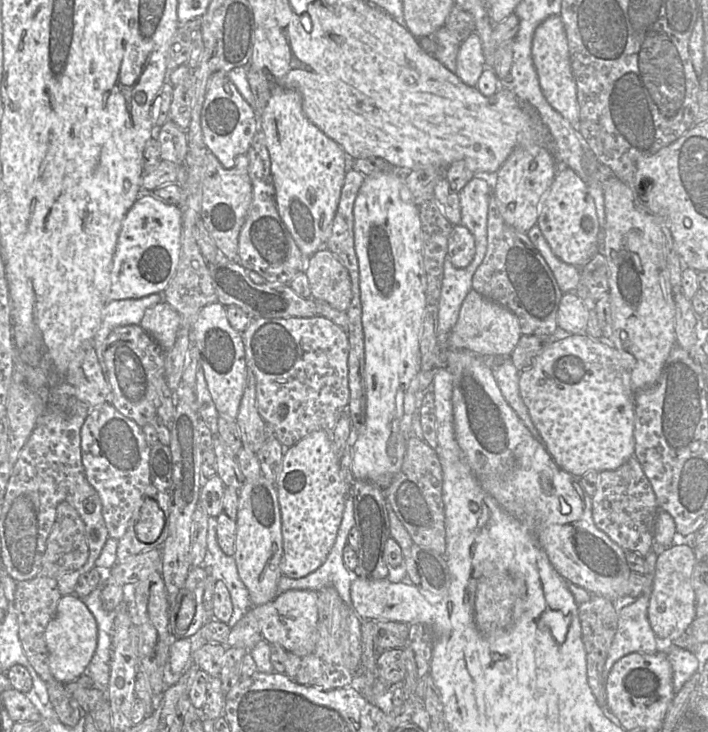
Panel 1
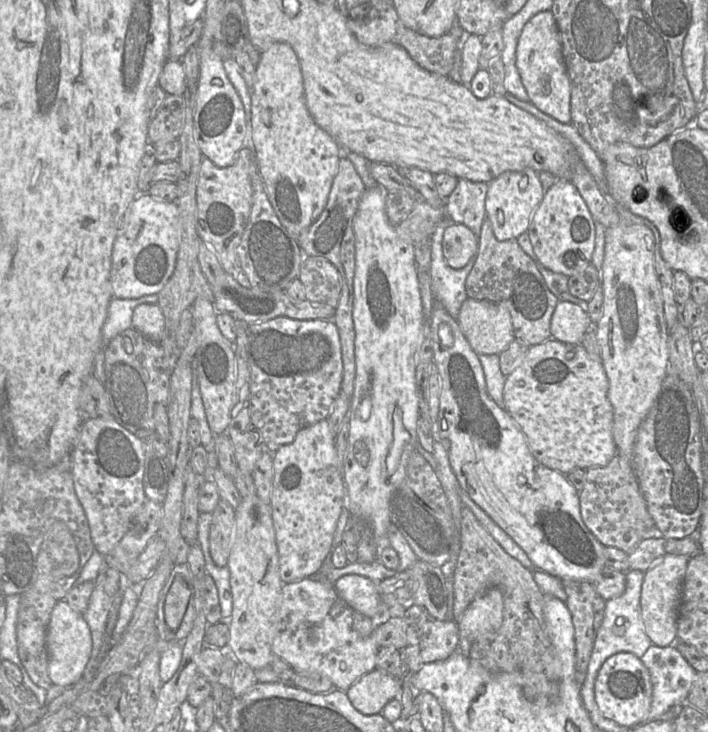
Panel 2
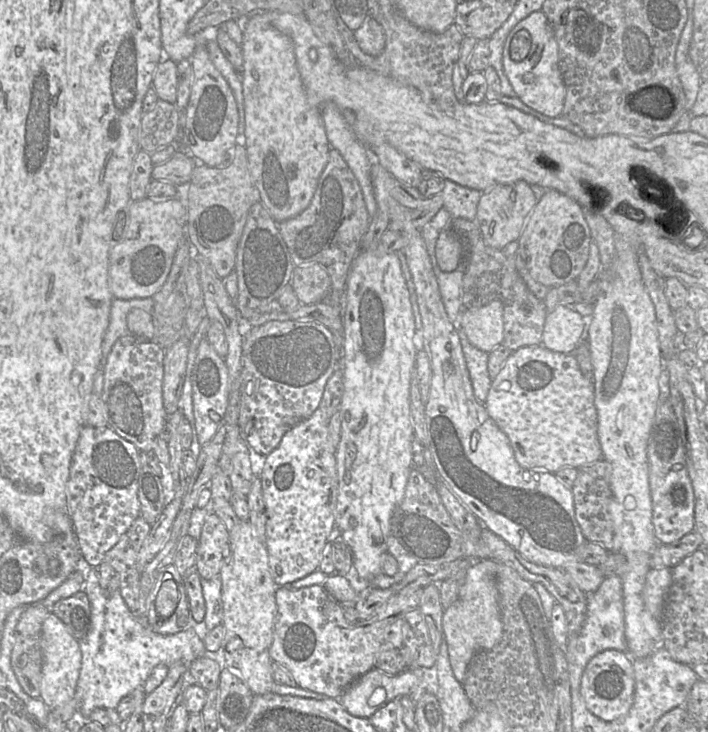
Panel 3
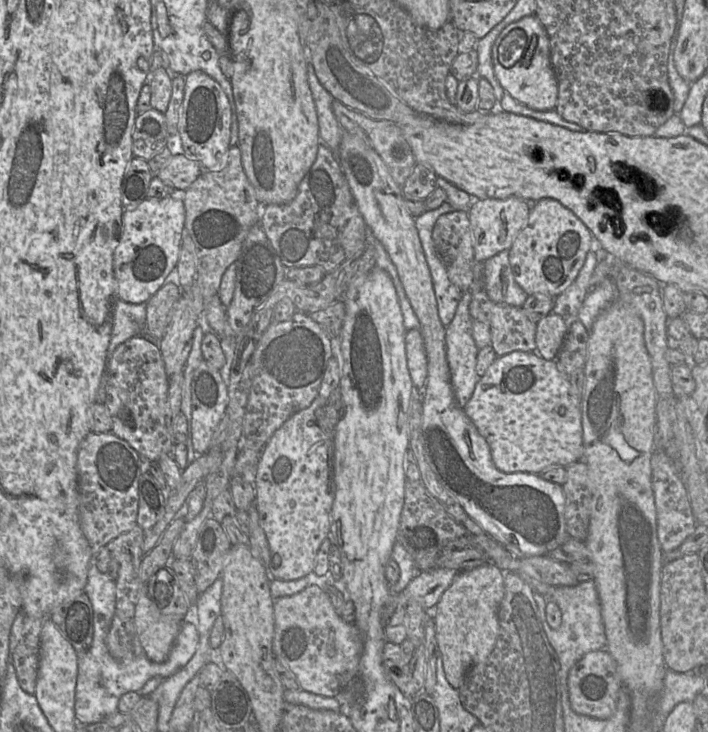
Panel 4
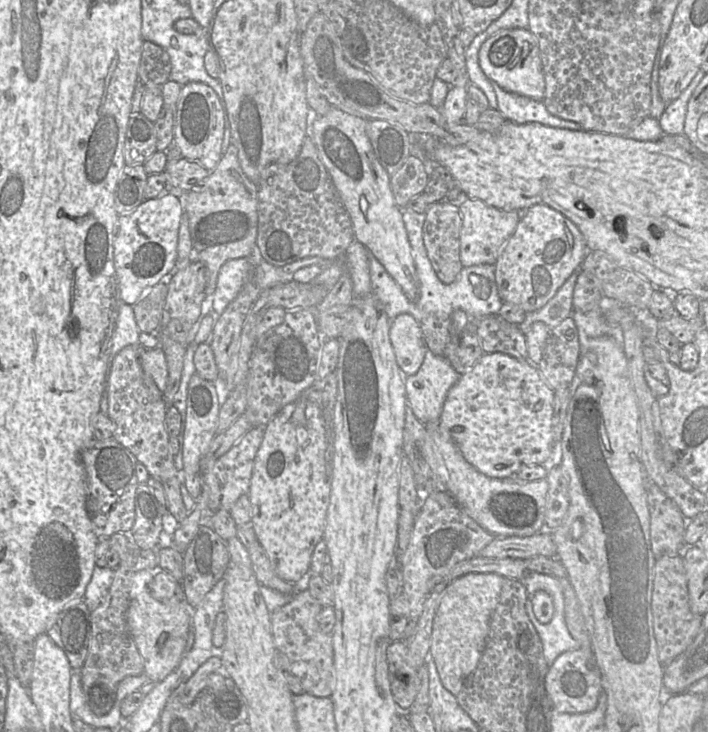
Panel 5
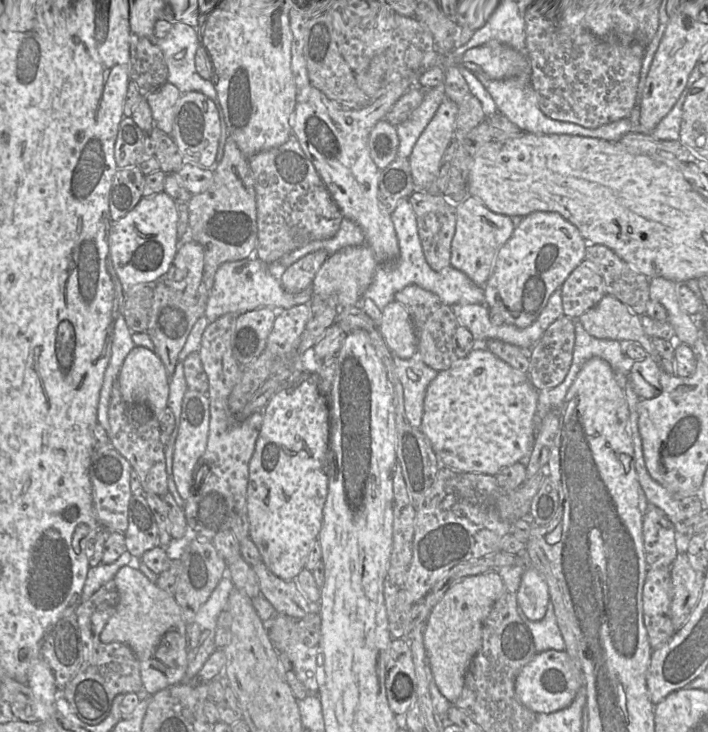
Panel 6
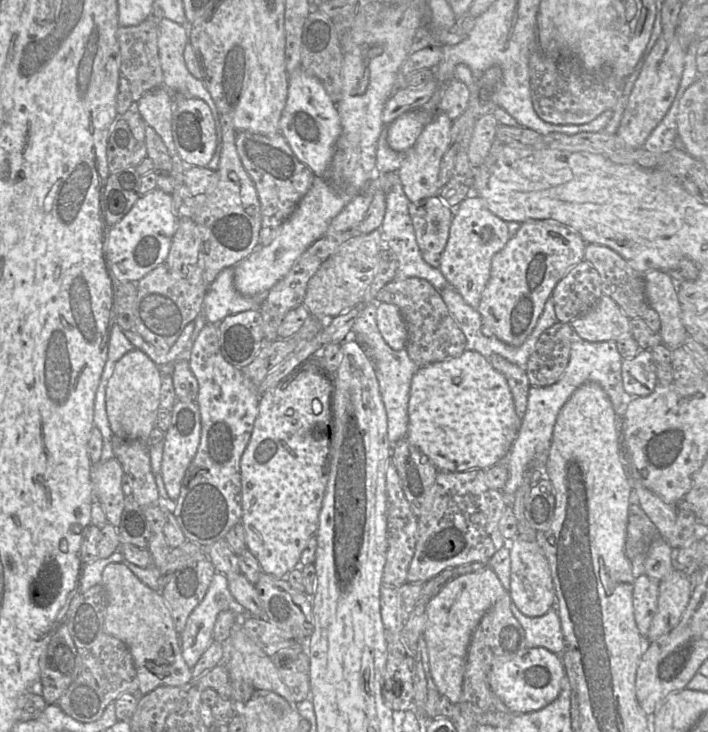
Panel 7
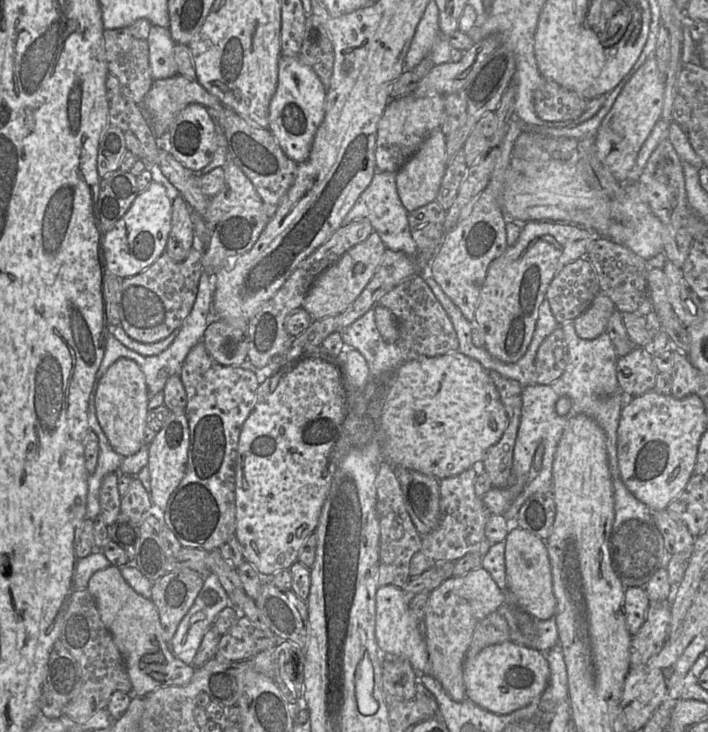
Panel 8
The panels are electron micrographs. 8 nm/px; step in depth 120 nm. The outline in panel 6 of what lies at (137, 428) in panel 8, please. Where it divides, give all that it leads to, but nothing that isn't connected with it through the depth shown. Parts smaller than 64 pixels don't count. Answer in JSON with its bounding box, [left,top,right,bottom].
[117,346,169,414]

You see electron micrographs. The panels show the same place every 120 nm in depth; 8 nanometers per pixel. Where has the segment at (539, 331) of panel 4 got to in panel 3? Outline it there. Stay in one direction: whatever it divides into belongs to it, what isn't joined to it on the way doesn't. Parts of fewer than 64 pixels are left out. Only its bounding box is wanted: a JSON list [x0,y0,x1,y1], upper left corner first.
[541,306,584,354]

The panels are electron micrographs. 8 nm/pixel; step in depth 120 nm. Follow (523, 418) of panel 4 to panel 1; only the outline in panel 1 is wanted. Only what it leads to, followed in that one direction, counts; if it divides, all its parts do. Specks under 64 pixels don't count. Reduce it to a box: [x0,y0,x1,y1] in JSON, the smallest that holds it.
[519,334,635,478]

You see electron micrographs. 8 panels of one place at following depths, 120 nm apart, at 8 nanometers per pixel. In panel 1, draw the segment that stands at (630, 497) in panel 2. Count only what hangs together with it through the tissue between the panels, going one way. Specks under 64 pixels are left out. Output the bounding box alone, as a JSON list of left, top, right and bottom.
[592,457,659,556]

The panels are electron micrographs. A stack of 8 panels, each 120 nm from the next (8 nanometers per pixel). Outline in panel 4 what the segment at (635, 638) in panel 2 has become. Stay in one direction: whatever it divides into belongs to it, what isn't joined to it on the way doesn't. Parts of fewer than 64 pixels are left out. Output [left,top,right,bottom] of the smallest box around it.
[541,580,607,691]

